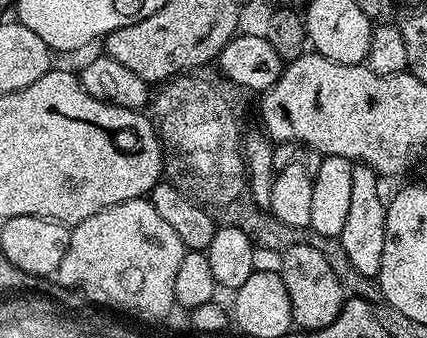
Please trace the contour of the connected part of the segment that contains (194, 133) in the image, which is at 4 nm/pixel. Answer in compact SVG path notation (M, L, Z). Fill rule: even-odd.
M178 75L164 82L160 86L161 94L158 97L156 94L151 101L151 110L153 109L151 117L155 122L157 138L161 140L163 173L167 180L175 187L179 187L179 191L183 191L183 195L187 195L195 203L199 203L199 207L203 207L203 211L207 211L207 215L211 215L211 219L217 222L218 226L239 227L239 231L243 231L253 240L254 246L283 251L287 247L298 245L300 237L304 244L315 247L319 251L323 251L323 255L327 255L327 263L331 263L335 275L341 277L341 282L344 283L350 294L362 297L364 301L380 302L382 300L380 285L374 278L354 271L351 267L351 259L347 259L347 251L343 251L338 238L324 237L314 233L310 228L302 229L299 233L295 227L275 219L272 213L261 209L259 203L255 203L249 186L249 175L241 177L241 162L245 159L243 156L243 129L237 126L237 117L233 114L228 99L211 82L204 81L203 78L197 76L201 75Z

